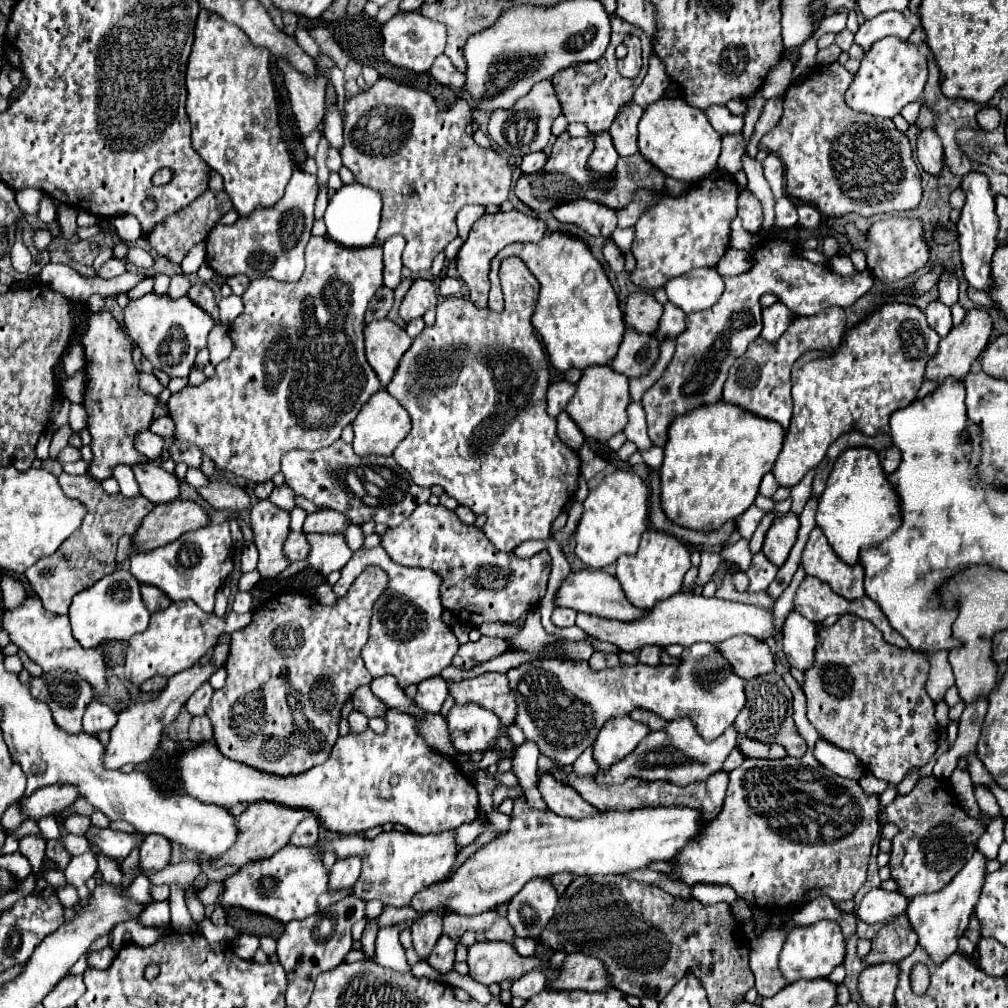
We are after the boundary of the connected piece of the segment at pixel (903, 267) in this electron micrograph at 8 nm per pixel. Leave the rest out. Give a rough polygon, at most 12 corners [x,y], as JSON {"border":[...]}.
{"border":[[917,219],[877,221],[863,237],[846,235],[865,251],[883,283],[901,281],[929,261]]}

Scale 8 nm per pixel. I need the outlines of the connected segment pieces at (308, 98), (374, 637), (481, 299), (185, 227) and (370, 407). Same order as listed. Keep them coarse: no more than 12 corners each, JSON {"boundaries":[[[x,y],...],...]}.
{"boundaries":[[[277,59],[301,135],[325,115],[325,79],[305,79]],[[353,553],[335,595],[371,565],[389,575],[361,651],[399,687],[439,675],[459,649],[441,577]],[[521,211],[485,213],[457,255],[475,307],[487,307],[491,259],[547,225]],[[207,189],[149,233],[159,255],[181,263],[233,205]],[[385,389],[357,419],[353,449],[391,455],[411,429],[409,413]]]}

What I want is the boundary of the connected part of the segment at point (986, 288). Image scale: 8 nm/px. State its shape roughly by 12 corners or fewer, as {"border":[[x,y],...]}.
{"border":[[987,175],[961,181],[957,223],[963,275],[971,287],[993,287],[991,257],[999,221]]}

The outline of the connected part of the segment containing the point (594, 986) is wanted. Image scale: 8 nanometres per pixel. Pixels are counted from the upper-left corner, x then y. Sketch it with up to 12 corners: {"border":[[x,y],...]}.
{"border":[[569,953],[565,977],[549,989],[601,991],[611,987],[605,963]]}

